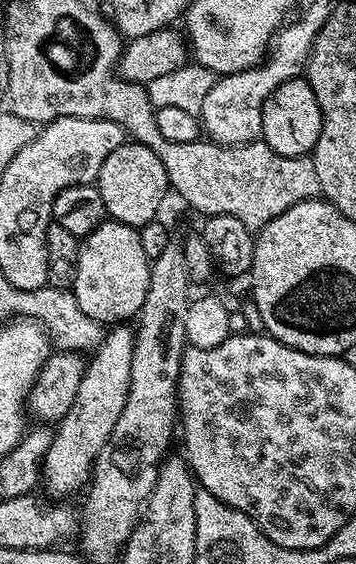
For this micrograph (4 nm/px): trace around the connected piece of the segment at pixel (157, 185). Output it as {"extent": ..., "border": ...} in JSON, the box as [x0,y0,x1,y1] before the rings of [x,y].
{"extent":[96,143,170,227],"border":[[[124,143],[116,147],[116,151],[104,159],[96,184],[107,214],[115,221],[135,227],[146,225],[159,216],[158,208],[170,189],[164,163],[156,159],[156,151],[137,143]]]}

